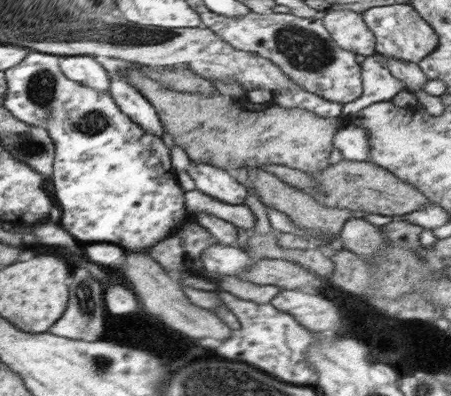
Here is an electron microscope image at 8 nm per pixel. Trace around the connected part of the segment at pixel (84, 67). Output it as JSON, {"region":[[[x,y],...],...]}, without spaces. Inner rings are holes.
{"region":[[[93,56],[61,58],[58,67],[65,78],[79,82],[81,86],[87,86],[97,92],[109,90],[109,73],[94,60]]]}

